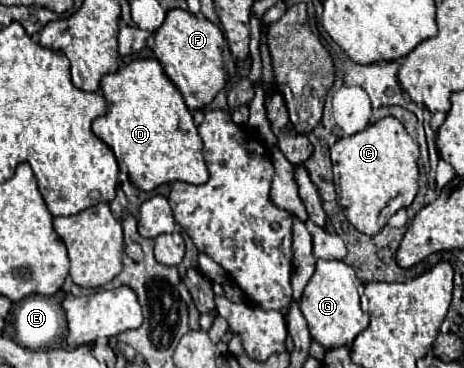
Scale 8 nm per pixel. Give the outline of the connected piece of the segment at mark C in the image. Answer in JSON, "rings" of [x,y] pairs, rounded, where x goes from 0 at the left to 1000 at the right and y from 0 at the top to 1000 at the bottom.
{"rings":[[[832,315],[789,353],[733,375],[716,402],[728,549],[750,603],[780,636],[815,636],[862,565],[888,554],[901,522],[905,408],[849,315]]]}

